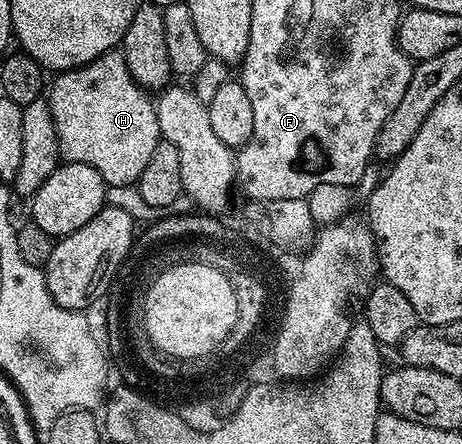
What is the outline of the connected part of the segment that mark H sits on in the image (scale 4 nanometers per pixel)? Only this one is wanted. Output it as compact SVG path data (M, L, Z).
M119 51L56 74L47 89L47 100L55 119L61 155L66 162L78 161L95 167L106 186L136 186L147 171L155 147L163 140L159 131L156 104L131 75Z

